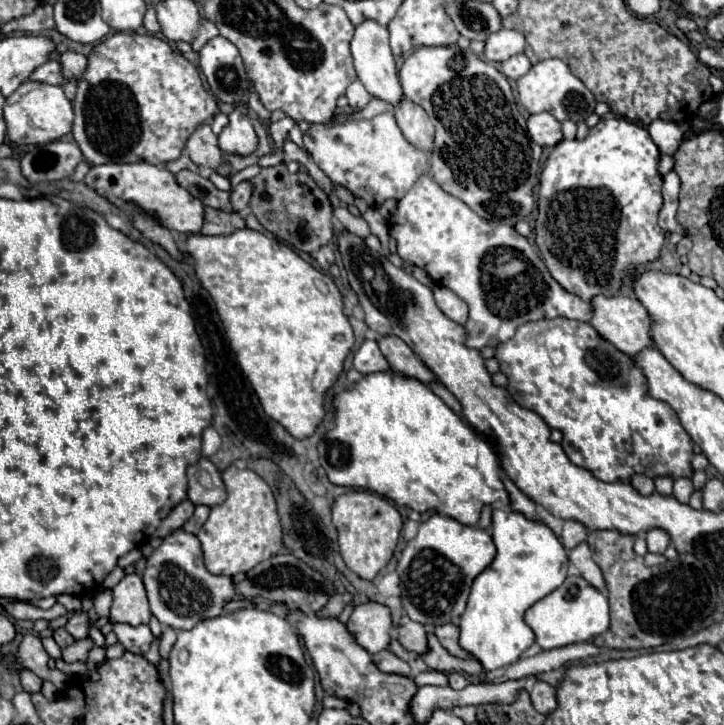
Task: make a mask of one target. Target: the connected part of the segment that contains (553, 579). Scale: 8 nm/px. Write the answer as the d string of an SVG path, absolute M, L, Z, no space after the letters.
M494 510L492 540L496 544L496 558L476 576L460 622L460 646L478 658L484 670L516 662L534 642L534 632L524 622L524 612L564 582L568 566L566 550L548 524L528 520L520 512Z

